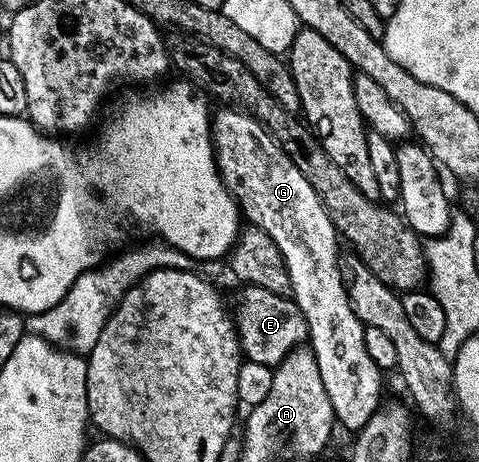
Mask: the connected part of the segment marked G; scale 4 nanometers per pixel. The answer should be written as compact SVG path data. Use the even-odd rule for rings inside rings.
M225 109L222 115L214 114L211 119L211 130L213 133L213 148L214 155L217 161L217 167L220 170L220 175L224 185L232 193L233 197L237 200L238 207L241 209L242 216L246 219L248 224L257 228L263 229L275 245L278 245L279 251L283 254L283 259L287 263L287 271L290 274L292 285L292 300L299 305L299 309L303 313L303 317L307 321L309 326L309 337L307 340L308 346L312 347L313 352L317 354L317 364L319 365L319 373L323 377L323 385L327 388L327 397L331 397L331 409L333 410L334 420L338 424L341 423L346 427L350 433L356 433L361 430L361 427L367 425L369 418L373 416L377 410L382 406L383 398L381 399L381 379L383 379L383 373L375 365L375 361L371 361L371 357L367 357L367 345L363 345L363 333L366 326L359 321L359 317L355 313L355 309L351 305L349 300L348 284L345 278L343 267L339 265L339 245L341 246L341 239L334 227L334 223L330 219L330 215L326 211L326 207L319 199L319 195L315 193L315 189L312 188L307 182L307 177L303 173L299 172L295 163L291 161L290 155L286 153L284 149L269 135L269 131L266 130L261 123L258 123L256 119L251 115L245 114L240 109Z

